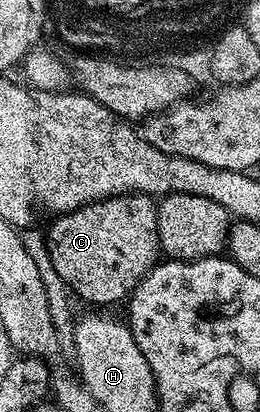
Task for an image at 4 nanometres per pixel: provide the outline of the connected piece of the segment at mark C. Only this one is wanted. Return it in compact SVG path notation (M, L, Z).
M124 193L91 202L86 206L81 206L76 210L67 213L60 213L58 217L55 218L57 220L52 224L51 231L46 231L45 234L48 255L51 257L53 268L56 269L57 274L61 280L64 281L68 291L70 291L76 299L77 297L88 298L89 301L96 302L99 306L105 306L109 302L121 301L120 303L122 303L124 299L130 295L131 291L135 289L135 285L137 285L137 283L139 283L143 277L151 271L152 266L156 265L157 259L161 254L158 240L156 205L156 199L152 197L152 195L142 193Z

